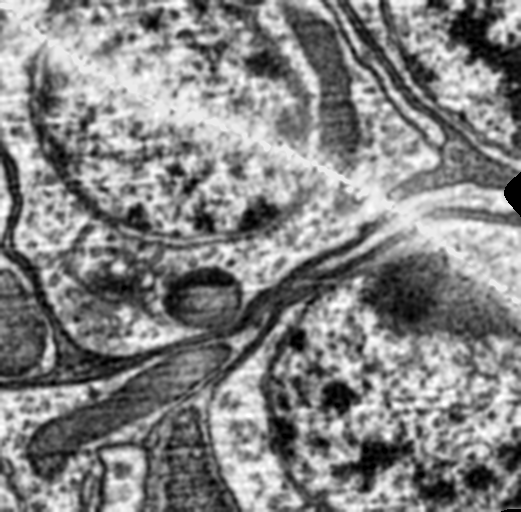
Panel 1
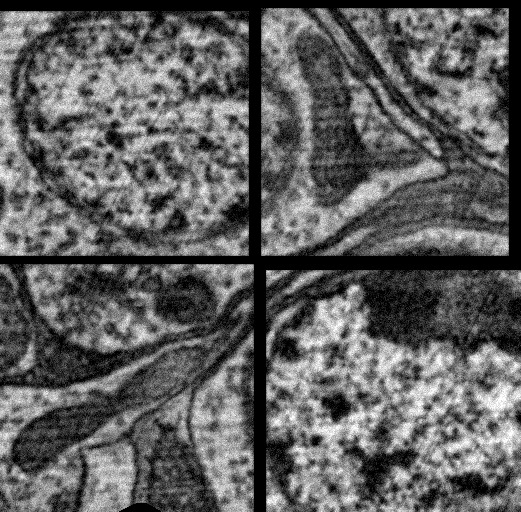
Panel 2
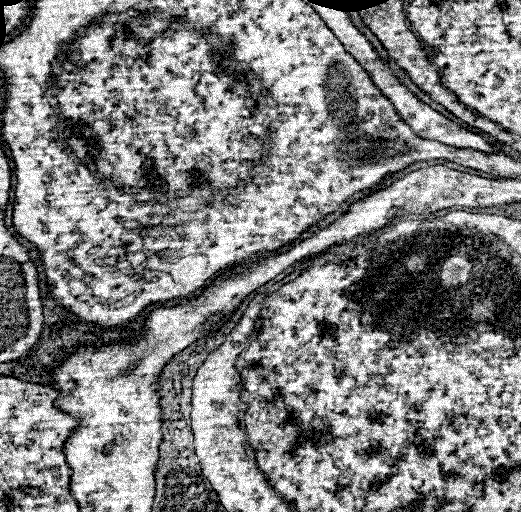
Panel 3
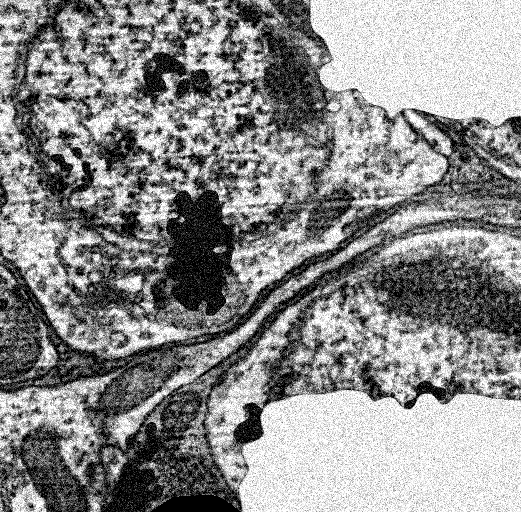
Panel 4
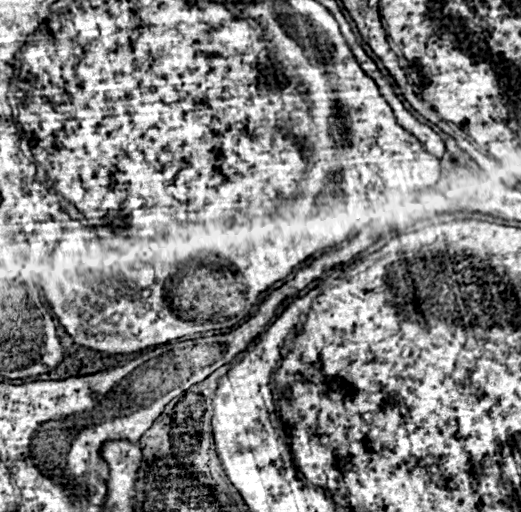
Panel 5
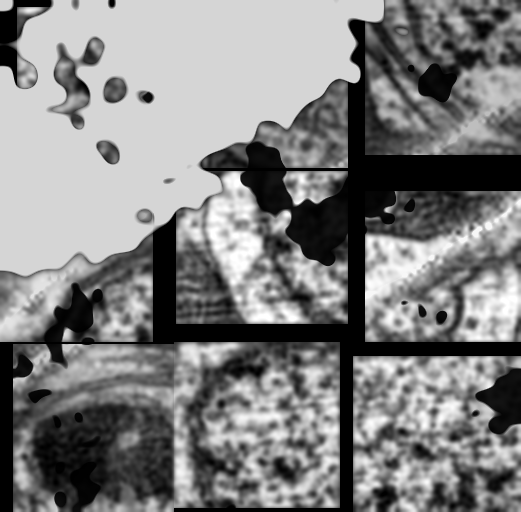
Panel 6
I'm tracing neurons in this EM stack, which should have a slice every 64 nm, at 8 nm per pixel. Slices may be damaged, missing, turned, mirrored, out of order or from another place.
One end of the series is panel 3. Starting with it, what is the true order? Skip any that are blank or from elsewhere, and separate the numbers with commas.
3, 6, 2, 1, 5, 4

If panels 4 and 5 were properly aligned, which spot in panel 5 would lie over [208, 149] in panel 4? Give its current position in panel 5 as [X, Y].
[199, 151]

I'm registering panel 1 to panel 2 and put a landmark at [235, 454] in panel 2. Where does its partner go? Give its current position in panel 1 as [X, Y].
[251, 453]

